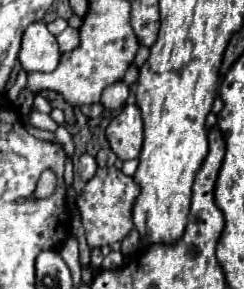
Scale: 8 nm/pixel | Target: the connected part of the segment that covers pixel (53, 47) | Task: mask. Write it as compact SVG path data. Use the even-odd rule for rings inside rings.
M34 22L22 36L22 48L18 54L26 74L52 72L60 62L60 50L54 36L48 32L44 22Z

